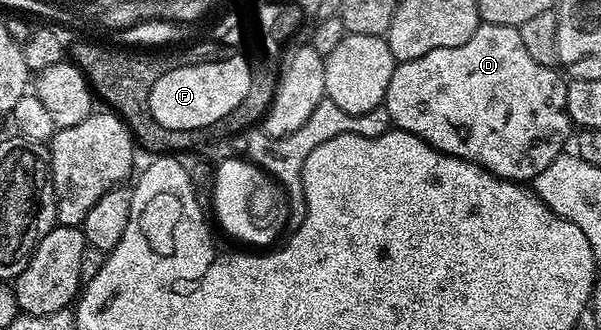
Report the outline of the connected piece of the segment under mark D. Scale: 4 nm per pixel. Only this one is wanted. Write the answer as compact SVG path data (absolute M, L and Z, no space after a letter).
M481 23L474 31L474 35L462 47L438 47L438 51L430 51L418 59L399 62L396 70L390 75L390 87L384 96L383 108L388 109L387 120L393 121L395 128L401 133L413 133L421 141L427 141L433 148L439 149L441 153L450 157L461 157L464 161L471 161L474 165L481 165L483 169L501 181L514 181L517 183L535 182L536 176L550 163L554 163L565 152L564 145L572 131L571 117L568 114L566 105L566 91L568 90L567 80L557 71L557 73L546 67L544 64L535 61L532 53L528 50L528 45L524 42L525 34L519 28L506 25L490 25Z

